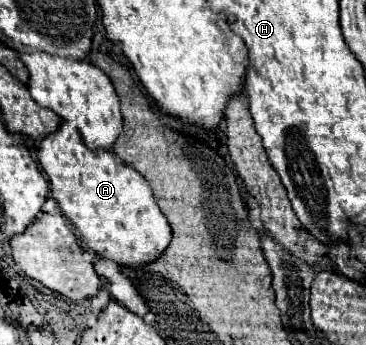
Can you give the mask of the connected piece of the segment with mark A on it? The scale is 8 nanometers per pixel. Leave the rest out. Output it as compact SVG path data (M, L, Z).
M64 121L56 133L44 137L38 145L38 161L48 177L52 197L58 201L62 213L72 221L76 237L98 257L116 261L122 267L138 267L144 263L156 261L172 239L170 225L156 205L150 183L132 167L116 165L112 151L90 151L78 133L68 121Z

